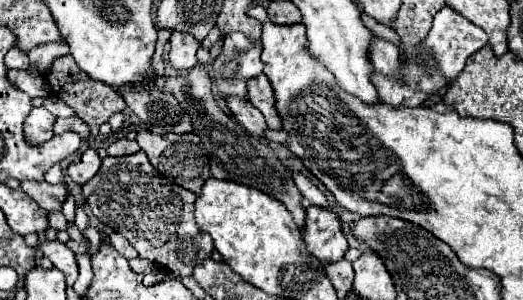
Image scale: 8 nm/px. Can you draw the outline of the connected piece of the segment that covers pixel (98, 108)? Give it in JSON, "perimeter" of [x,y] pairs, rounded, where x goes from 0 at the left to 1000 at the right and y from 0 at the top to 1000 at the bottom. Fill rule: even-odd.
{"perimeter":[[[115,187],[99,207],[96,220],[96,247],[92,247],[92,280],[99,300],[99,320],[122,333],[130,353],[141,360],[145,387],[157,393],[168,420],[176,447],[187,447],[191,413],[207,407],[207,393],[222,373],[233,373],[241,360],[241,347],[233,340],[233,320],[222,313],[218,293],[195,280],[195,273],[180,273],[176,260],[164,260],[164,247],[157,247],[157,233],[149,233],[141,193],[130,187]]]}

